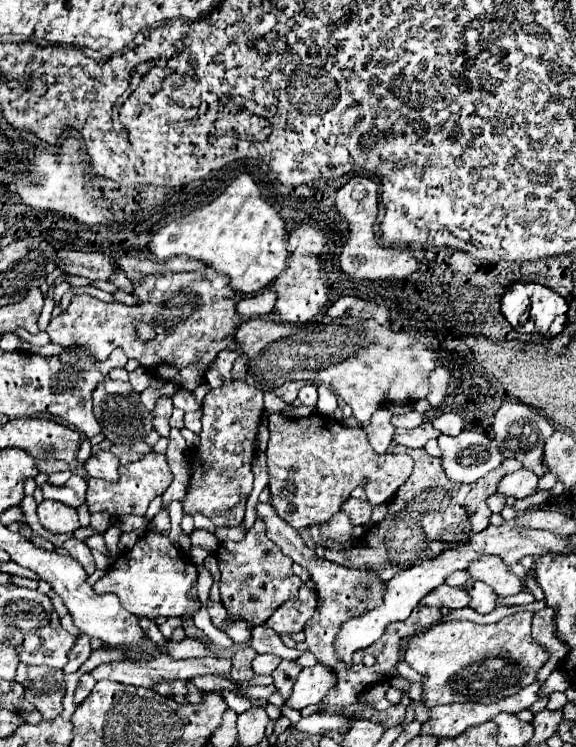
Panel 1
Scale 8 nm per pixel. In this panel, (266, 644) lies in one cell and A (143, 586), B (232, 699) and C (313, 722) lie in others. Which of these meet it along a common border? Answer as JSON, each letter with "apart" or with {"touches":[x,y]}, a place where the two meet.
{"A":"apart","B":"apart","C":"apart"}

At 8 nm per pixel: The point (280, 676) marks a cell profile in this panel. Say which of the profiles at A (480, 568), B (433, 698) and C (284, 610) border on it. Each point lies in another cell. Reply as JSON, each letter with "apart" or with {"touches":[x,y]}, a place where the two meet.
{"A":"apart","B":"apart","C":"apart"}

